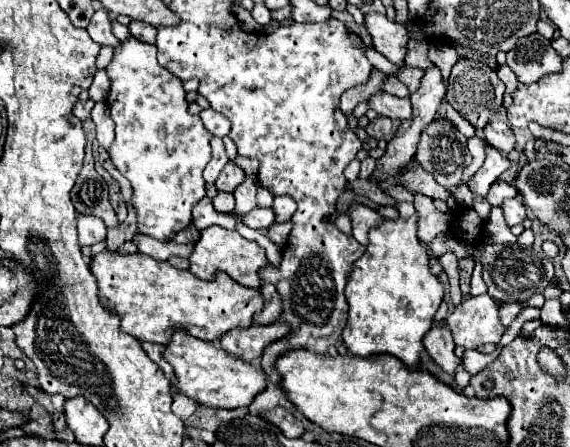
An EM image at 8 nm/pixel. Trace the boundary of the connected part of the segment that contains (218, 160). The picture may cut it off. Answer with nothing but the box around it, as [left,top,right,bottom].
[203,137,228,184]

